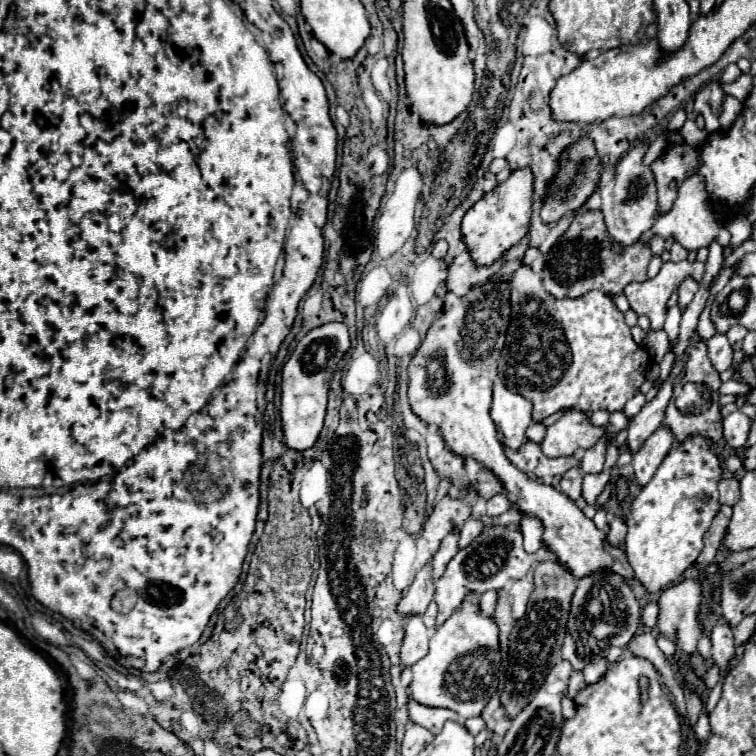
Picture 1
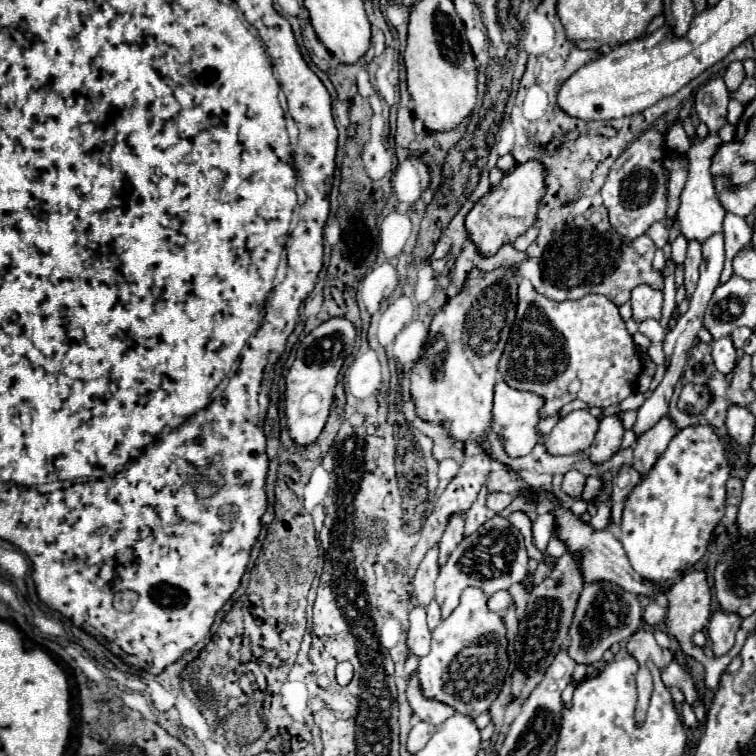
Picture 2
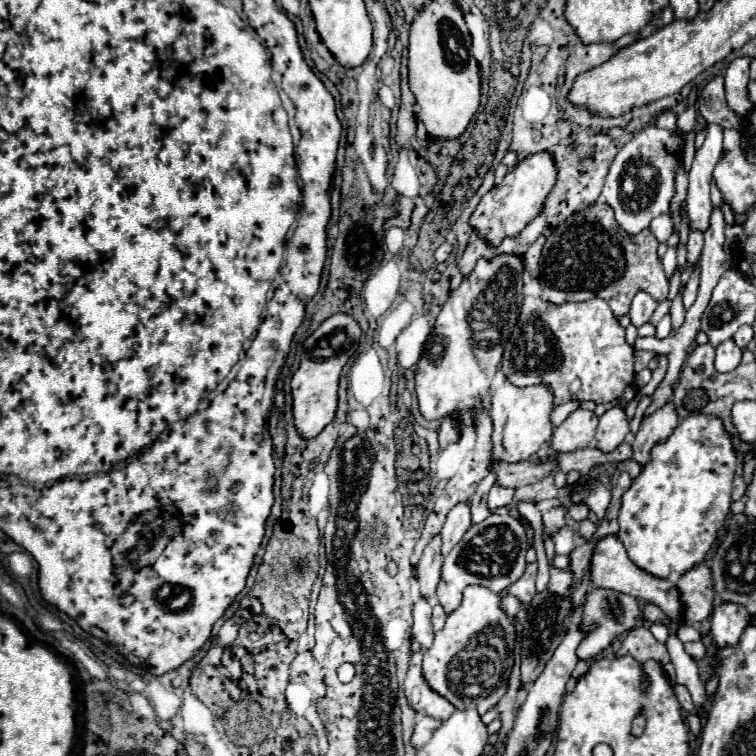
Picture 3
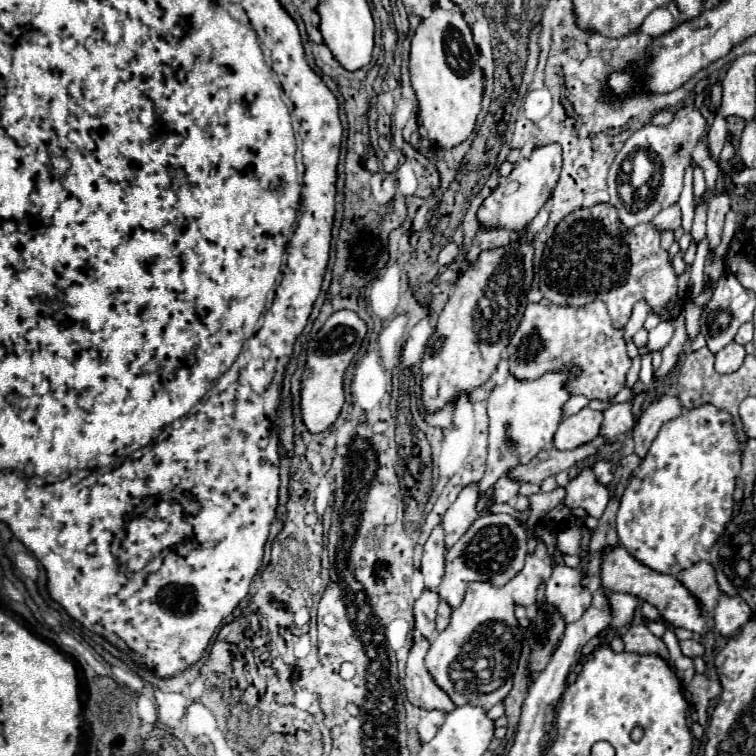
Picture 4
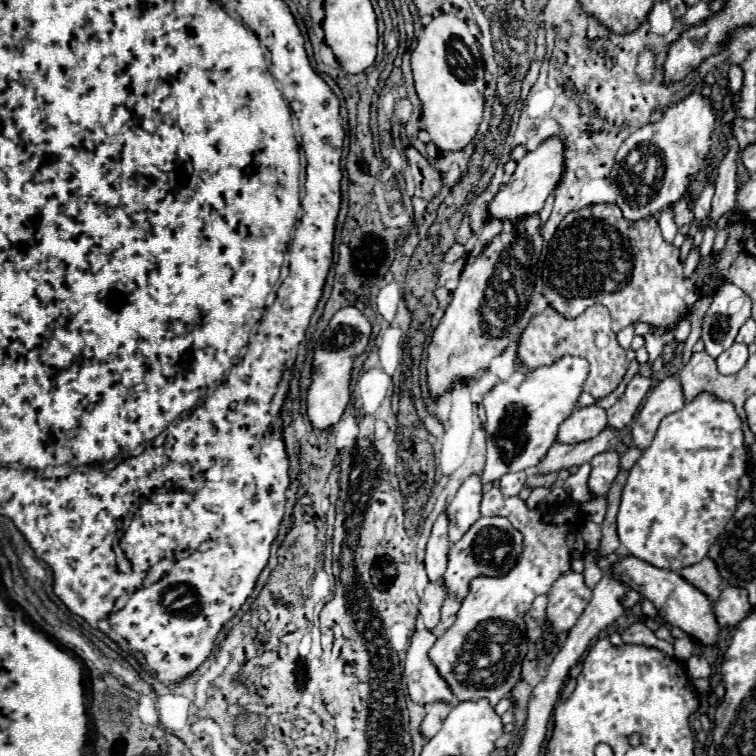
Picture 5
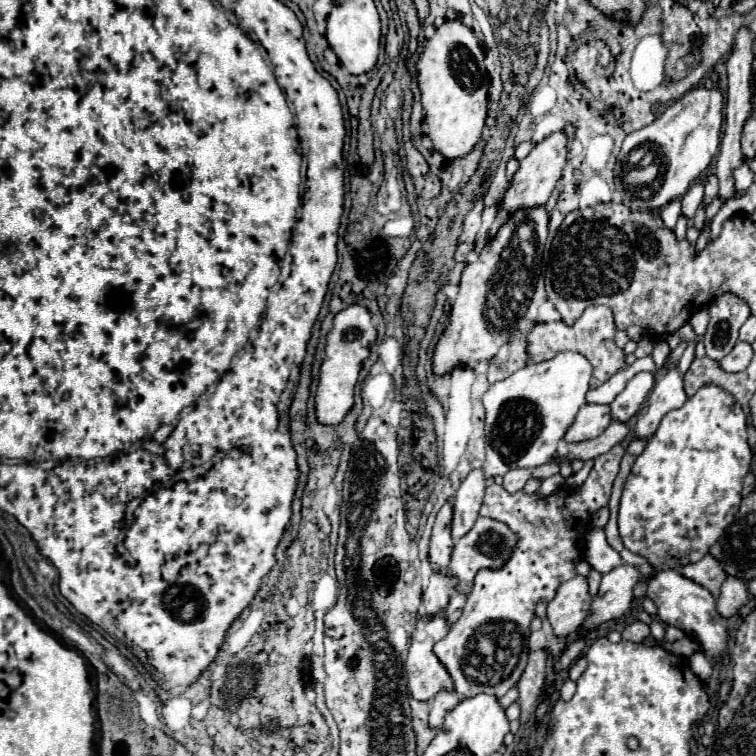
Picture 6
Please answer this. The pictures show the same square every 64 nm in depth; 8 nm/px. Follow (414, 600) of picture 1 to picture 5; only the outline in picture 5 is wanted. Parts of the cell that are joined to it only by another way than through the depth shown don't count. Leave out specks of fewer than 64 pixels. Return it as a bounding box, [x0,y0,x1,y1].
[424,514,448,582]

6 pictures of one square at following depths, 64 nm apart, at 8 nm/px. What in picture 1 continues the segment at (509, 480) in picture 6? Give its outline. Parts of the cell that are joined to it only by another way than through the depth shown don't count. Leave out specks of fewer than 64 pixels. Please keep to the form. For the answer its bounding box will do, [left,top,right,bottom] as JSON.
[488,494,510,516]

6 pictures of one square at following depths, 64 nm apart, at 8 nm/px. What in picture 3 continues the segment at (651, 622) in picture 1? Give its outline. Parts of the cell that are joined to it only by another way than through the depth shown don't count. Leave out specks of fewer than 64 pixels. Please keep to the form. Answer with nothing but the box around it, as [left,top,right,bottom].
[644,604,666,622]

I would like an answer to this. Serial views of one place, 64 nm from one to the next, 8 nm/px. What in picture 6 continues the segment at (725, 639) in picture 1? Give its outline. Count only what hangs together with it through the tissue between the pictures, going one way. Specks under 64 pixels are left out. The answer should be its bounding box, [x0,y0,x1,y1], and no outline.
[718,578,752,618]

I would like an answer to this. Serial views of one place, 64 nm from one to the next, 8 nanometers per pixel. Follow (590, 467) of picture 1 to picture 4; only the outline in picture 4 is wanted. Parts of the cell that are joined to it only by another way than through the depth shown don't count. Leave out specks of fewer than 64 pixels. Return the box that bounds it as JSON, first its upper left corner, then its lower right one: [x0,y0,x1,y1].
[600,402,634,442]

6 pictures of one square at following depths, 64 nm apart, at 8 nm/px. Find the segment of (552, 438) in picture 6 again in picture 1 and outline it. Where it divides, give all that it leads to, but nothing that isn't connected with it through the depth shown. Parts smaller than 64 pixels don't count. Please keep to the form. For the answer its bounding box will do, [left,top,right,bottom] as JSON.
[458,382,532,550]

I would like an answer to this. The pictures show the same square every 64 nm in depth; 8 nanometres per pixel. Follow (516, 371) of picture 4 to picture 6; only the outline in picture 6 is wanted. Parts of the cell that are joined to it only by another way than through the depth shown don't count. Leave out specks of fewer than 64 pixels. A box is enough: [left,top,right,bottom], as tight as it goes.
[526,306,626,388]

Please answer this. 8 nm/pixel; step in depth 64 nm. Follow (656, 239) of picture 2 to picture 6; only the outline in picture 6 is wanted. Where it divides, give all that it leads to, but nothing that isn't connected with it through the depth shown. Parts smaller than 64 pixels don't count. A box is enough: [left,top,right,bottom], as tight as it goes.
[682,184,704,220]

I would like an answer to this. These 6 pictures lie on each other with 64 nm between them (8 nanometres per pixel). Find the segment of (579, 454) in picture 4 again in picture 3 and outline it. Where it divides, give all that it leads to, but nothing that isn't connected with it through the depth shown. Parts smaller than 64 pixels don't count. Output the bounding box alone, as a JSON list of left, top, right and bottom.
[496,460,554,488]

